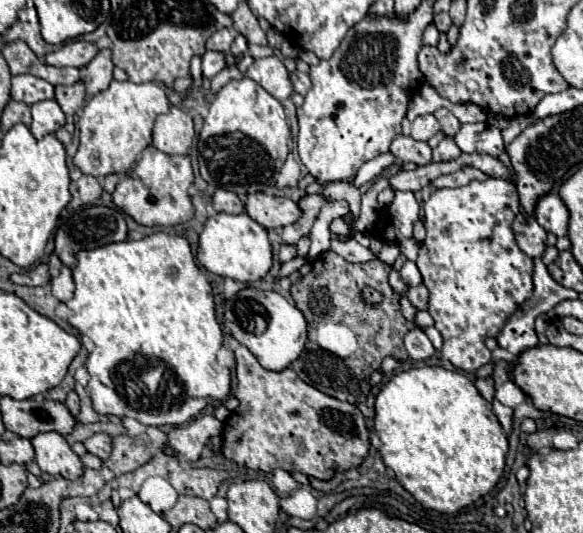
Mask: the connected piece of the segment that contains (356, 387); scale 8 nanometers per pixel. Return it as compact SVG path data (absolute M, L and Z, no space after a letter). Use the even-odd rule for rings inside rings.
M328 250L320 256L310 274L292 284L292 298L296 302L296 308L304 314L308 322L306 350L290 366L300 376L300 380L332 398L346 400L358 406L370 396L370 374L380 368L386 356L394 356L398 360L408 358L408 352L404 350L404 336L414 328L414 324L402 316L398 294L388 284L388 272L390 266L378 258L372 258L370 262L350 264L336 252ZM362 286L376 288L378 292L382 292L384 300L378 306L364 306L360 296ZM320 322L338 322L348 326L358 338L358 350L348 358L338 358L322 350L316 344L316 326Z

